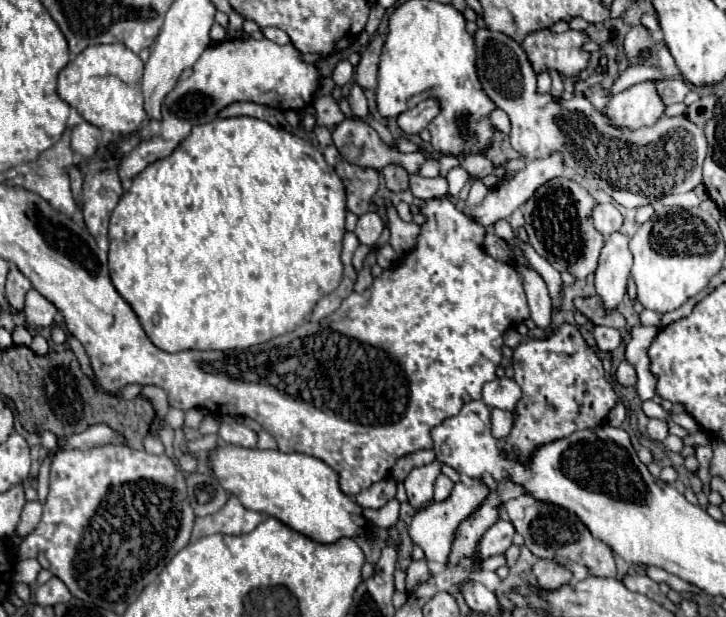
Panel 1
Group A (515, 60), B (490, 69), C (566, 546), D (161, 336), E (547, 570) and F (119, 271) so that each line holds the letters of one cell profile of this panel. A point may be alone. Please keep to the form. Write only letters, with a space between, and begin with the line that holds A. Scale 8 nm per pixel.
A B
C
D F
E

